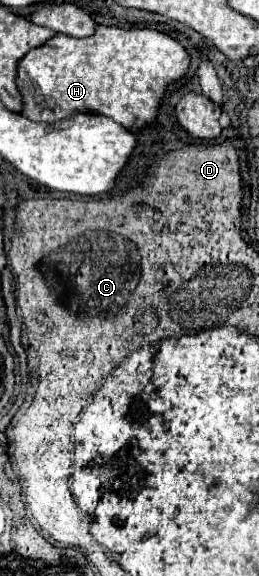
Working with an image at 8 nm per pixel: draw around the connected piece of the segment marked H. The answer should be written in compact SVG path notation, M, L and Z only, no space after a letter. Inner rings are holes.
M97 26L95 34L91 38L85 38L85 40L75 40L73 36L55 36L51 38L45 46L41 48L35 48L31 50L19 64L19 72L17 72L17 86L23 94L23 116L29 118L29 120L43 120L43 122L59 122L63 118L69 118L71 114L103 114L111 120L115 120L117 124L121 124L123 128L127 130L143 130L143 128L153 128L157 126L157 114L159 114L159 106L161 106L161 100L165 96L165 92L169 90L169 86L173 82L179 82L185 74L187 74L187 68L189 68L189 54L187 50L177 42L173 40L171 36L163 34L163 32L155 32L155 30L149 30L149 28L131 28L131 30L123 30L123 28L115 28L115 26Z

